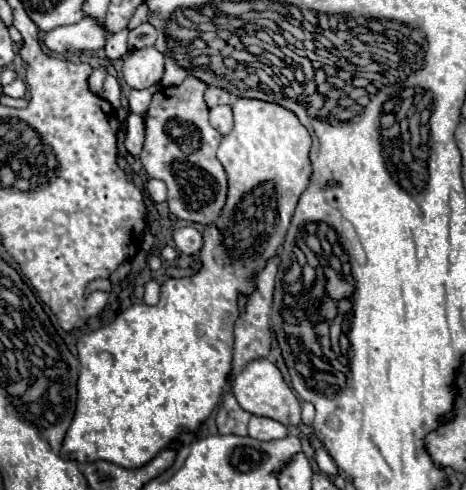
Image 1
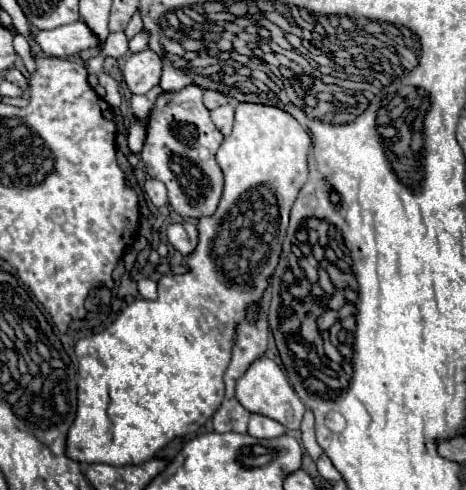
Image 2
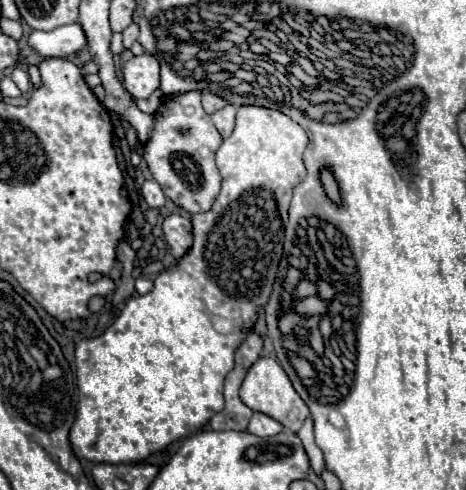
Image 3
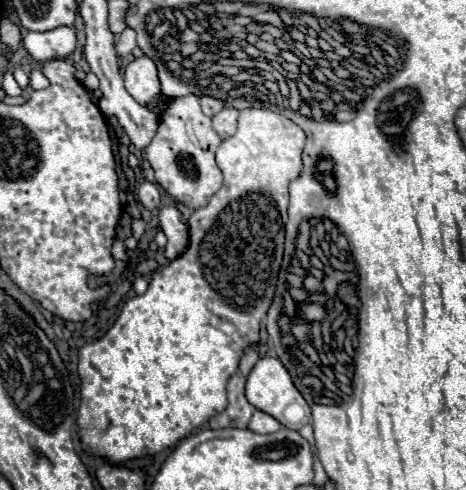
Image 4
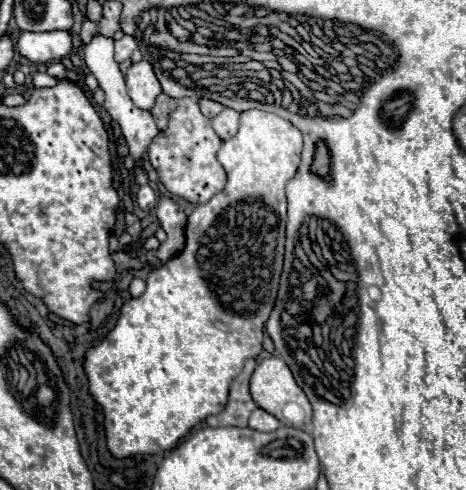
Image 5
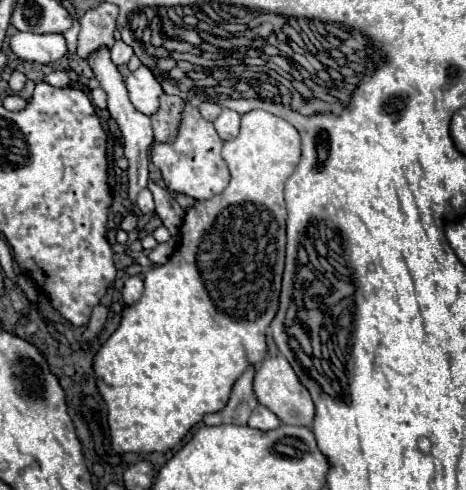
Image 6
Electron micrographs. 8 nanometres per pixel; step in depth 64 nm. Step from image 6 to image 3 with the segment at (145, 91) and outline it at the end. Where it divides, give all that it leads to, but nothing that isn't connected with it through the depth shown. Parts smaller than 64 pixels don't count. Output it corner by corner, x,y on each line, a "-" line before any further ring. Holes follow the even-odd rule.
144,52
140,56
132,56
124,64
122,76
132,98
148,98
160,86
160,64
152,54

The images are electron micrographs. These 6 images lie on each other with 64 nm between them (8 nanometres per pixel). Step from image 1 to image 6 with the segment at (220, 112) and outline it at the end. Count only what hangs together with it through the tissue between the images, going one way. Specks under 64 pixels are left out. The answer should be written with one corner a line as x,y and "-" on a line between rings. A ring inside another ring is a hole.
224,108
222,114
214,120
214,128
222,140
232,140
240,130
240,114

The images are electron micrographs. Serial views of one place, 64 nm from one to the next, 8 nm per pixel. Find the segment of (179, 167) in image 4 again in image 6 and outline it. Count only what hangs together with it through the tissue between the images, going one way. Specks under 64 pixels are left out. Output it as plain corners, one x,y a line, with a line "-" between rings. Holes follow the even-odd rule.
184,100
182,120
178,126
178,134
174,142
154,142
150,160
152,164
162,172
162,180
170,192
186,194
194,200
208,200
216,194
220,194
230,180
226,162
220,156
222,140
218,138
212,122
204,120
196,106
192,106
188,100

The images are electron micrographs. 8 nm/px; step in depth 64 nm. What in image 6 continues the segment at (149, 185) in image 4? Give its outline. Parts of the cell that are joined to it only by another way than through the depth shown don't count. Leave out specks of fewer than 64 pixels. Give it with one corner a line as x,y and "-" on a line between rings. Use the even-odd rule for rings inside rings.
148,188
140,190
140,196
136,198
136,204
138,204
138,208
142,210
142,214
154,212
154,198
152,198
152,192
150,192

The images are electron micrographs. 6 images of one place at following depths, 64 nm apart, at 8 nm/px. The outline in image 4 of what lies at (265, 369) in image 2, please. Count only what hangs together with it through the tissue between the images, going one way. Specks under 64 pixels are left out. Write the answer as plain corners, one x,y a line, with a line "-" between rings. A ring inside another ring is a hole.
264,356
264,358
260,358
260,360
256,362
256,366
252,368
252,372
248,374
248,380
246,380
246,398
248,398
248,402
250,402
254,408
258,408
258,410
262,410
262,412
266,412
266,414
270,414
270,416
274,416
274,418
276,418
282,426
286,426
286,428
300,430
304,424
310,422
310,408
308,408
306,400
302,398
302,394
300,394
300,392
296,390
296,386
292,384
290,374
286,372
286,368
280,364
278,358
-
290,406
298,406
298,408
304,412
304,416
302,416
298,422
290,422
288,418
284,418
284,412
286,412

